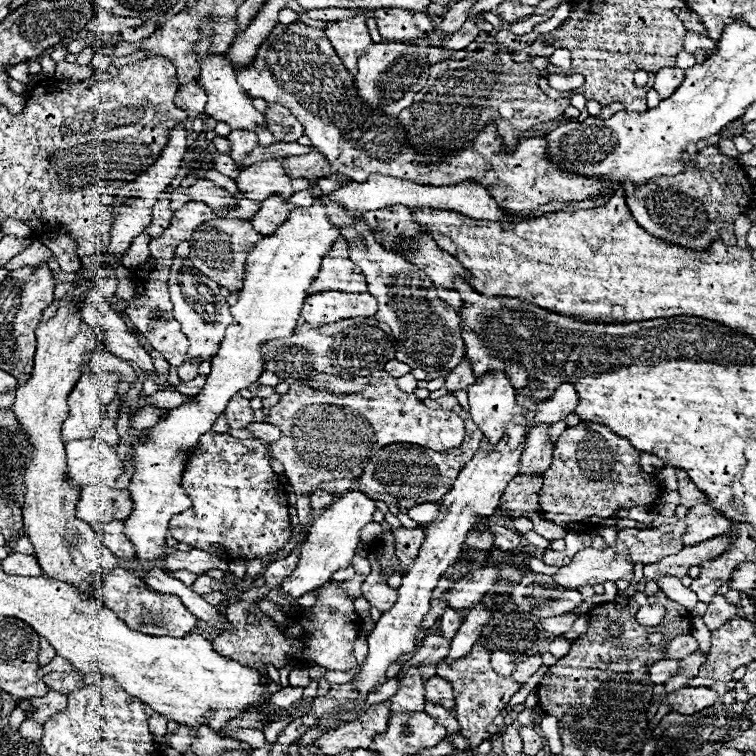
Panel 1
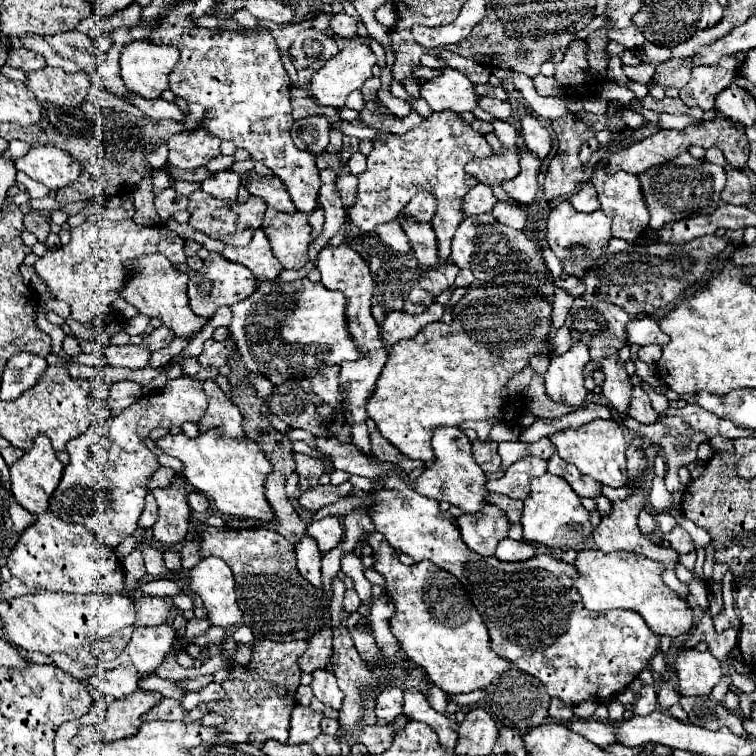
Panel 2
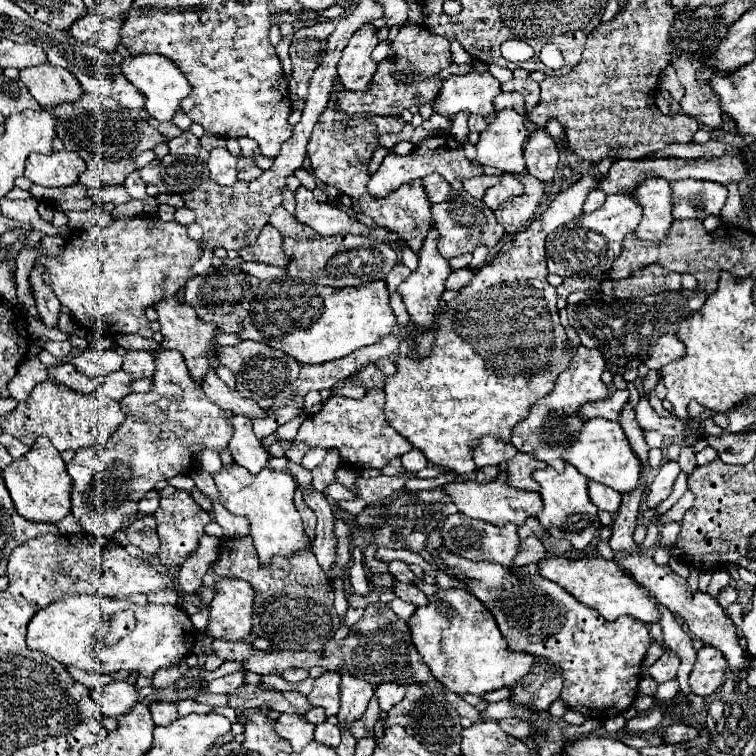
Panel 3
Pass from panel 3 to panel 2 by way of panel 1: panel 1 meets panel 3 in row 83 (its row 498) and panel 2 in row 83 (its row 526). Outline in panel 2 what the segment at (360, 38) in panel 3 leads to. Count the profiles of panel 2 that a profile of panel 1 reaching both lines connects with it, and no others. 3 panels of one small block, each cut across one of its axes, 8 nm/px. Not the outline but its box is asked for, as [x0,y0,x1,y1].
[310,40,376,108]

